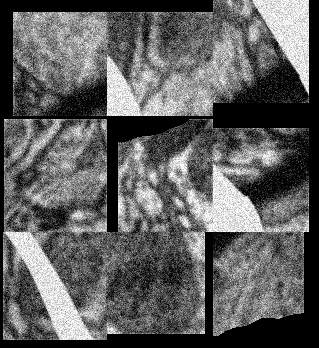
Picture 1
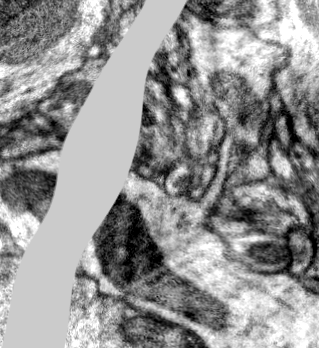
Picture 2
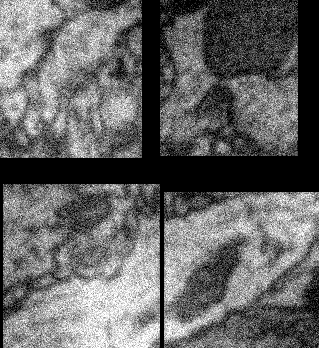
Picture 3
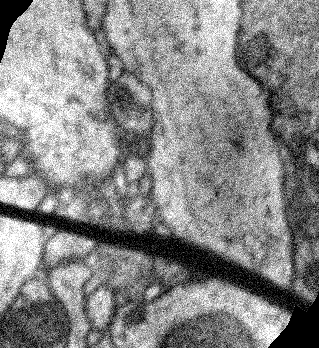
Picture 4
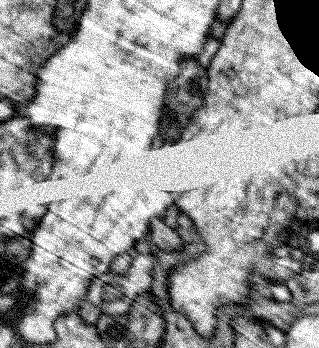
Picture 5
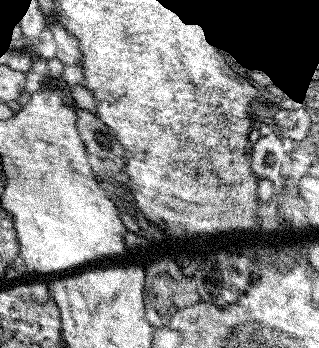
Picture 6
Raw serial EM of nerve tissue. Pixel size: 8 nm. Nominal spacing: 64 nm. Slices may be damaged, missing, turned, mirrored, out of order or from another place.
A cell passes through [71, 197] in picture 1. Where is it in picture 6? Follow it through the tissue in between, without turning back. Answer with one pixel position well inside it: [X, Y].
[225, 271]

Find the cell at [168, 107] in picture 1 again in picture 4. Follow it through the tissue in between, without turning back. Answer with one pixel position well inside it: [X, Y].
[68, 283]

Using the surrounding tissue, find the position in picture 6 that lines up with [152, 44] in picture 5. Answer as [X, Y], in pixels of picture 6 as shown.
[58, 138]

